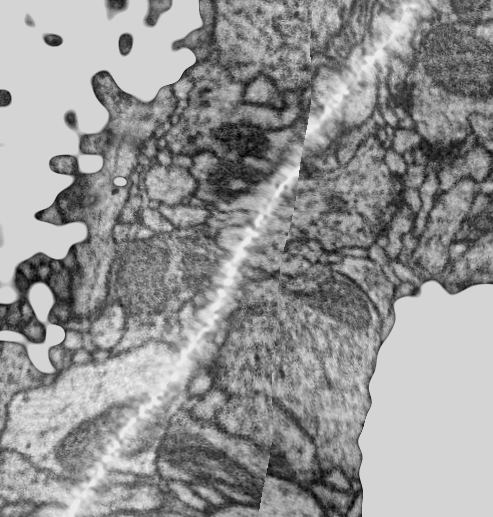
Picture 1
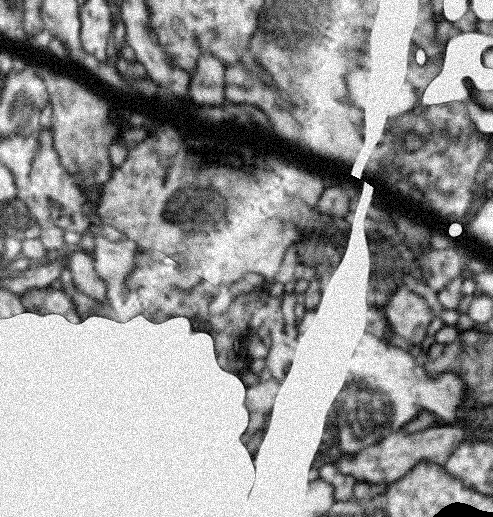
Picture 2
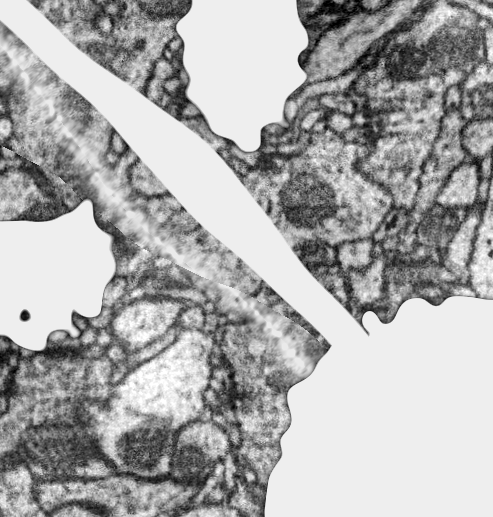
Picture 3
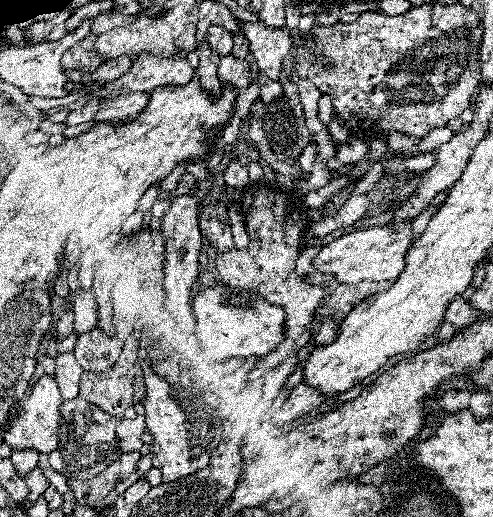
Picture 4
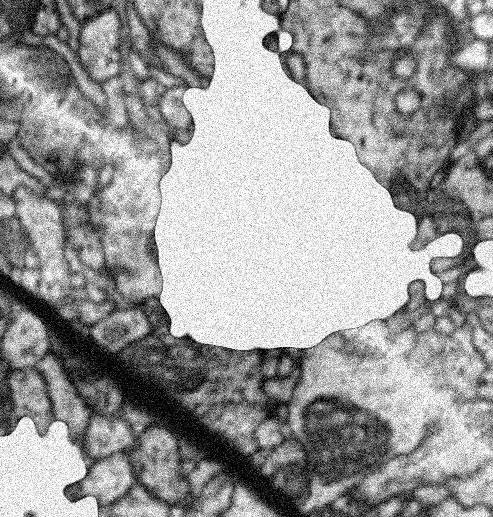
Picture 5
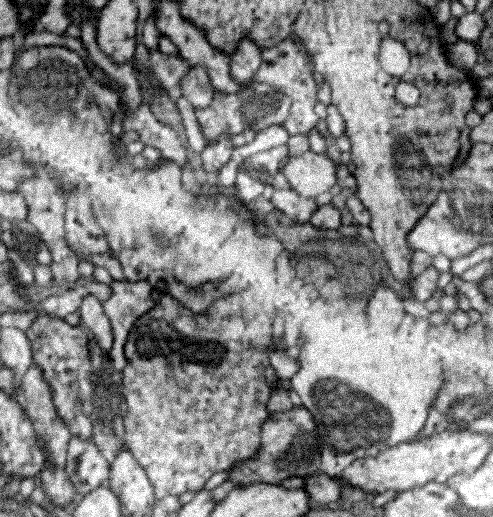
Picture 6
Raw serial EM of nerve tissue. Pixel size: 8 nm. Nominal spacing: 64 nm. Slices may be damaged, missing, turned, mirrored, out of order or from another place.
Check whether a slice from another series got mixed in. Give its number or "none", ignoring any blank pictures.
4

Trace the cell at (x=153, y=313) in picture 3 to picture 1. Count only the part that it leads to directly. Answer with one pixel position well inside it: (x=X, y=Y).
(x=108, y=329)

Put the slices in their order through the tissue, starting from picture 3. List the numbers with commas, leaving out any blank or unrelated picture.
3, 2, 6, 5, 1

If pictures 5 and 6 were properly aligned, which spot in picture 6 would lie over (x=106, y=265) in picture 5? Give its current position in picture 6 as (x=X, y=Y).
(x=113, y=250)

